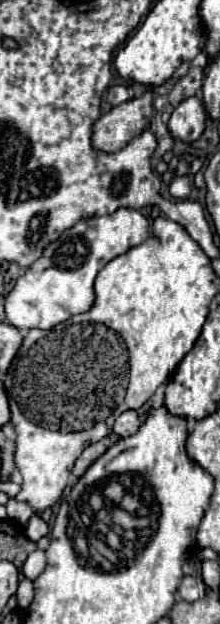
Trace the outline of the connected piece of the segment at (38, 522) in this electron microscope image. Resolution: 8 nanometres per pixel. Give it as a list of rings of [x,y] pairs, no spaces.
[[[34,515],[34,517],[24,525],[24,533],[26,533],[26,537],[28,537],[30,541],[36,543],[40,537],[48,535],[48,525],[46,525],[38,515]]]

